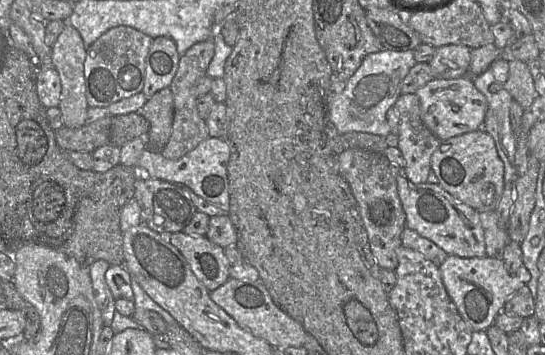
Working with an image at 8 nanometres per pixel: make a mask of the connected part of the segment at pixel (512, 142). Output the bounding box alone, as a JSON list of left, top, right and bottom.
[472,57,517,183]

